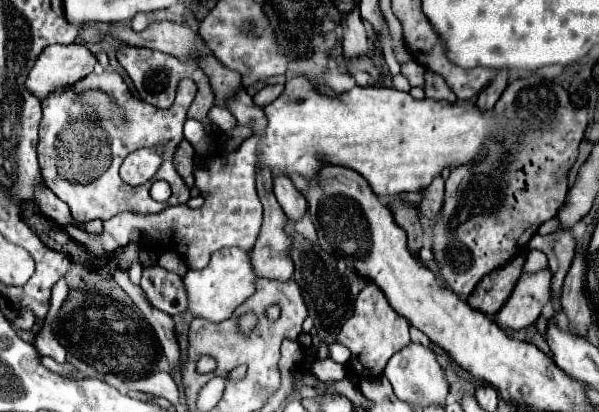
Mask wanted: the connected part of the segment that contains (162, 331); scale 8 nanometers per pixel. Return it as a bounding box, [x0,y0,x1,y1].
[114,270,180,366]

